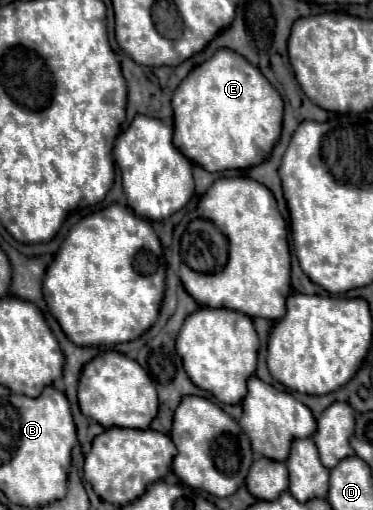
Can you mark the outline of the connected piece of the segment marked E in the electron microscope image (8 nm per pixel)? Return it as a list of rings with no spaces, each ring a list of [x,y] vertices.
[[[217,50],[215,56],[201,66],[193,68],[189,76],[177,86],[173,94],[173,112],[175,112],[175,148],[179,148],[191,162],[199,164],[207,172],[231,170],[231,168],[251,168],[261,164],[273,150],[283,120],[283,98],[267,82],[267,78],[249,64],[241,54],[233,50]]]

